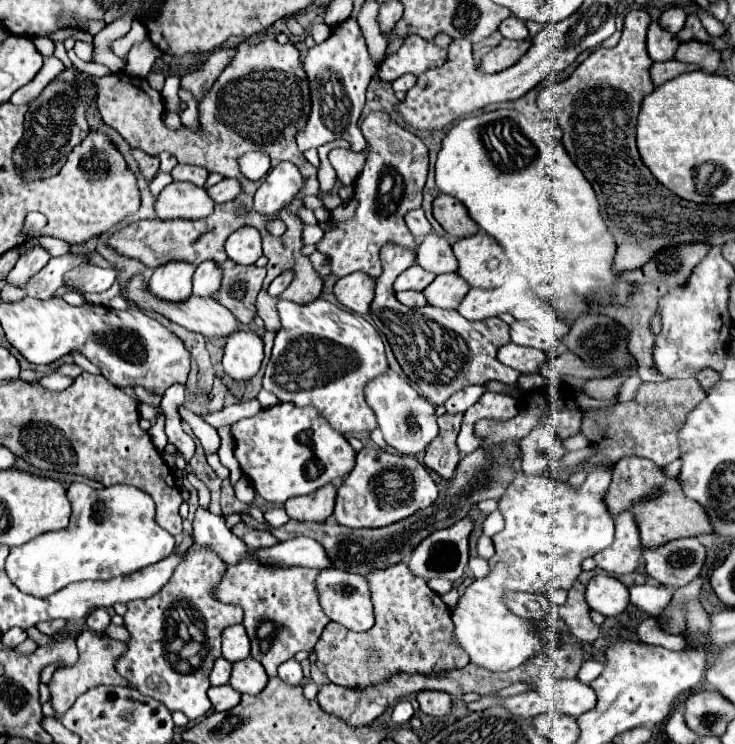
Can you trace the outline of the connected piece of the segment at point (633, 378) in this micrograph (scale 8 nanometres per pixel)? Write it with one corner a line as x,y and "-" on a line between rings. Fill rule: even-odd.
631,374
631,376
623,382
623,386
621,386
621,390
619,390
619,402
633,400
633,398
635,398
635,394
637,394
639,384
641,384
641,380
637,378
637,374

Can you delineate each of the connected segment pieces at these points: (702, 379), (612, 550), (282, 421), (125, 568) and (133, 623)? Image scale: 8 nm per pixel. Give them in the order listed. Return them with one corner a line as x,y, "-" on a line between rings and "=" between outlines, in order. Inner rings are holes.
701,370
701,372
697,372
697,376
695,376
697,380
699,380
699,384
703,386
703,390
707,392
711,386
715,386
717,382
719,382
719,372
715,372
715,370
=
623,512
615,518
615,540
609,548
595,554
595,562
599,568
611,574
627,574
635,572
639,566
639,558
643,554
639,542
639,528
631,512
=
275,404
273,408
261,410
259,414
239,420
231,426
233,438
235,438
235,458
241,464
241,470
247,478
251,478
251,484
255,492
273,504
283,504
293,496
303,496
319,490
321,486
343,478
353,470
355,464
355,450
345,440
343,434
333,430
323,416
313,410
313,406
297,408
295,404
=
71,484
67,496
73,504
69,526
11,548
7,556
7,576
21,592
45,598
71,582
109,580
139,572
173,552
175,538
157,526
155,502
139,488
117,484
97,490
87,484
=
207,548
191,550
159,594
127,602
127,614
123,616
123,626
129,630
131,638
125,654
115,662
117,674
129,680
141,694
163,702
171,712
181,710
189,720
203,718
211,710
207,698
211,686
209,672
213,662
221,656
221,632
243,620
241,606
223,604
211,596
223,572
225,562
217,554
211,554
-
155,678
163,684
155,684

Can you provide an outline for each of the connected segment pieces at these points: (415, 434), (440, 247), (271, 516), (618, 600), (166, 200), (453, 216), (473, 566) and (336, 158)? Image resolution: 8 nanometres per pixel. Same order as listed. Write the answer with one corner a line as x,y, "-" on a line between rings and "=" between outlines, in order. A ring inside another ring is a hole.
391,368
385,370
379,378
373,378
371,382
367,382
365,400
377,416
377,424
383,432
385,442
403,456
415,456
423,452
439,434
435,406
423,394
419,394
405,376
397,374
=
427,234
421,246
417,248
417,264
433,274
457,270
457,260
453,258
451,244
437,234
=
269,508
263,516
265,516
265,520
267,520
271,526
275,526
275,528
279,528
279,526
283,526
283,524
289,522
289,516
287,516
287,512
285,512
283,508
=
609,574
593,576
585,590
585,600
591,610
603,616
619,616
629,606
629,588
=
171,182
161,190
155,202
155,214
161,220
185,218
199,220
213,212
215,202
207,196
205,188
197,188
189,182
=
441,194
433,202
433,216
435,220
453,236
463,238
463,236
473,236
479,232
479,226
471,222
467,208
457,200
447,194
=
471,558
471,560
469,560
469,570
471,570
473,578
483,578
483,576
487,576
489,564
487,564
487,560
483,560
483,558
=
335,148
329,152
329,160
337,172
337,180
345,186
353,184
355,178
361,174
363,170
363,164
365,164
365,152
361,154
351,154
349,150
343,150
343,148

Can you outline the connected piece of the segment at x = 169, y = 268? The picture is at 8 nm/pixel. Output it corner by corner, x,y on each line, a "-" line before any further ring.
167,262
155,268
149,288
155,296
171,300
171,302
183,302
191,296
191,278
195,274
195,264
191,262

